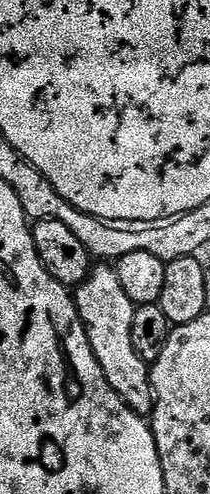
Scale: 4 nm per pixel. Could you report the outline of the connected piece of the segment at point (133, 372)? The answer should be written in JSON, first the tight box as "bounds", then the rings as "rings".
{"bounds":[76,267,155,418],"rings":[[[94,267],[89,277],[76,285],[77,313],[91,342],[91,350],[115,394],[119,394],[119,398],[123,398],[131,410],[149,418],[155,407],[153,384],[149,381],[151,368],[139,358],[139,354],[135,354],[135,346],[131,346],[131,318],[135,305],[124,293],[116,267],[101,267],[105,268]]]}

